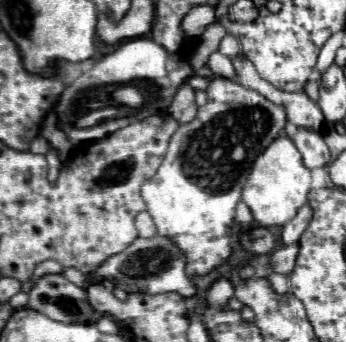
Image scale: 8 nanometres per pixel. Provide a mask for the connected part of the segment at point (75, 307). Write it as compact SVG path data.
M44 274L30 290L28 308L58 322L92 322L94 310L86 300L86 290L74 286L64 274Z

